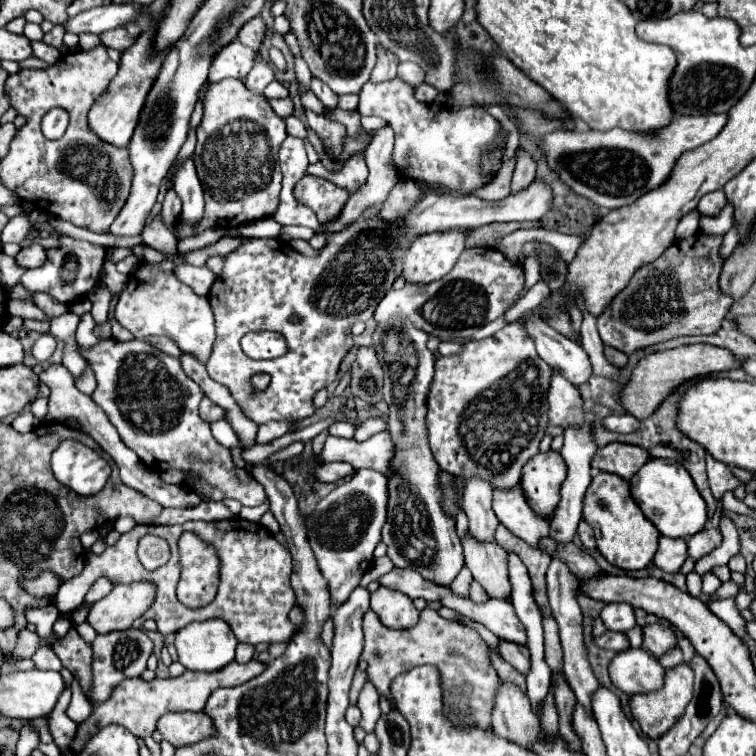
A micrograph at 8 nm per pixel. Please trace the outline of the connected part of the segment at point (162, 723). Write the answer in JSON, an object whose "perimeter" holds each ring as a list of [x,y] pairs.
{"perimeter":[[[206,712],[166,714],[158,720],[156,730],[174,748],[196,744],[196,742],[206,740],[216,734],[216,728],[212,728],[212,720],[208,720]]]}

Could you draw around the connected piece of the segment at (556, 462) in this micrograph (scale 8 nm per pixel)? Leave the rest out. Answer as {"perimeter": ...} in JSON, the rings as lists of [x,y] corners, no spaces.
{"perimeter":[[[560,452],[536,454],[522,470],[520,488],[530,508],[548,518],[560,500],[560,484],[566,478],[566,464]]]}

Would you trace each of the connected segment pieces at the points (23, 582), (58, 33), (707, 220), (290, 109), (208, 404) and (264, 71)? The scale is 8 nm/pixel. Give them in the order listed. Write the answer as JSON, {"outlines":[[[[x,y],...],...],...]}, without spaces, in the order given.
{"outlines":[[[[40,572],[36,578],[20,576],[20,586],[24,588],[24,592],[36,596],[36,600],[46,600],[48,604],[54,604],[60,584],[62,584],[60,576],[52,572]]],[[[60,24],[60,26],[54,26],[54,28],[44,36],[44,42],[60,48],[60,46],[62,46],[62,36],[64,36],[64,26]]],[[[730,204],[718,216],[702,216],[700,218],[700,232],[704,236],[724,236],[732,228],[732,208]]],[[[282,98],[282,100],[270,100],[272,108],[278,112],[280,118],[290,118],[294,114],[294,104],[290,98]]],[[[202,398],[202,402],[200,402],[200,416],[206,422],[214,422],[214,420],[222,420],[224,418],[224,410],[220,406],[212,404],[212,400]]],[[[256,54],[256,66],[252,68],[252,72],[244,78],[244,86],[254,92],[254,94],[262,94],[264,88],[274,80],[274,72],[272,68],[264,62],[262,54]]]]}

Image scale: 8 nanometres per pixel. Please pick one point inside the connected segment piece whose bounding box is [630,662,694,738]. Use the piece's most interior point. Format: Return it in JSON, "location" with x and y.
{"location":[656,711]}

